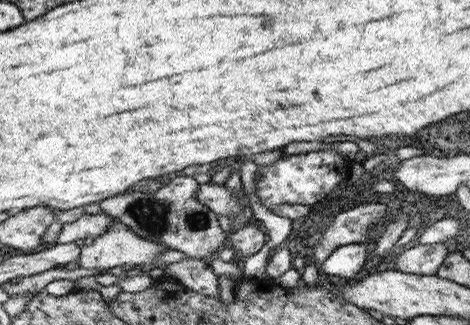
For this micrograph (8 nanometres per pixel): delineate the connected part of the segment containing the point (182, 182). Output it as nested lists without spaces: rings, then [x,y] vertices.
[[[189,171],[165,183],[156,192],[134,188],[131,193],[105,198],[98,203],[104,213],[128,226],[138,236],[165,244],[168,250],[181,250],[190,259],[210,260],[217,257],[229,234],[222,231],[215,212],[198,200],[198,191],[199,184]]]

